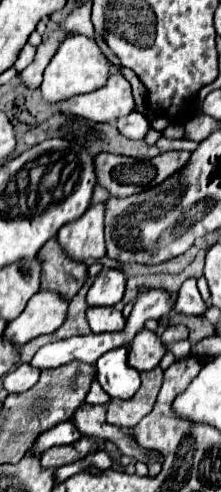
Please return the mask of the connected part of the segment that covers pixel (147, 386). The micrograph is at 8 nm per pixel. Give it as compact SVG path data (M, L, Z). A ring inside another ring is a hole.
M151 369L140 374L141 386L137 395L129 400L113 399L107 405L107 421L117 427L133 429L147 413L151 413L155 405L155 397L159 393L161 381L163 381L163 371L161 369Z

